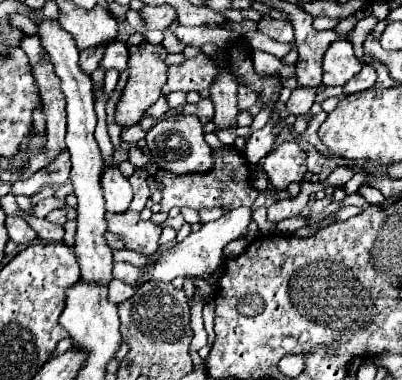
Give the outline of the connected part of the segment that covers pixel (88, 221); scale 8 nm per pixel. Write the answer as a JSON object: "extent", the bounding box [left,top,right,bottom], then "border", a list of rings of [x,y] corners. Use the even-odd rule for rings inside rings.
{"extent":[39,21,113,283],"border":[[[41,21],[39,25],[39,39],[43,49],[47,51],[57,77],[61,79],[61,91],[67,101],[67,149],[71,155],[71,183],[73,183],[73,193],[79,201],[77,205],[77,235],[75,235],[75,257],[81,267],[81,279],[85,281],[101,281],[109,283],[111,269],[113,269],[113,253],[105,241],[105,231],[107,231],[107,221],[105,221],[105,201],[103,201],[103,191],[101,191],[101,175],[103,175],[103,159],[97,147],[97,141],[93,137],[95,125],[97,125],[97,115],[93,111],[93,91],[91,91],[91,77],[81,73],[77,67],[79,61],[79,51],[69,39],[69,33],[65,33],[57,21]]]}

